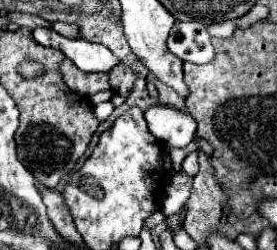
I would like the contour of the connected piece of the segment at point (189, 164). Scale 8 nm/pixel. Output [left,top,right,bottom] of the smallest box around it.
[181,151,198,175]

